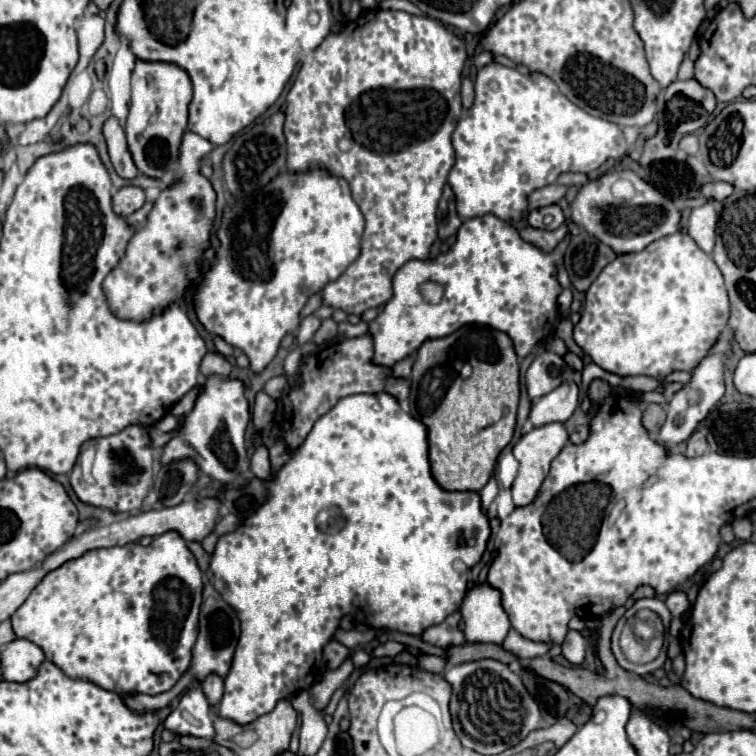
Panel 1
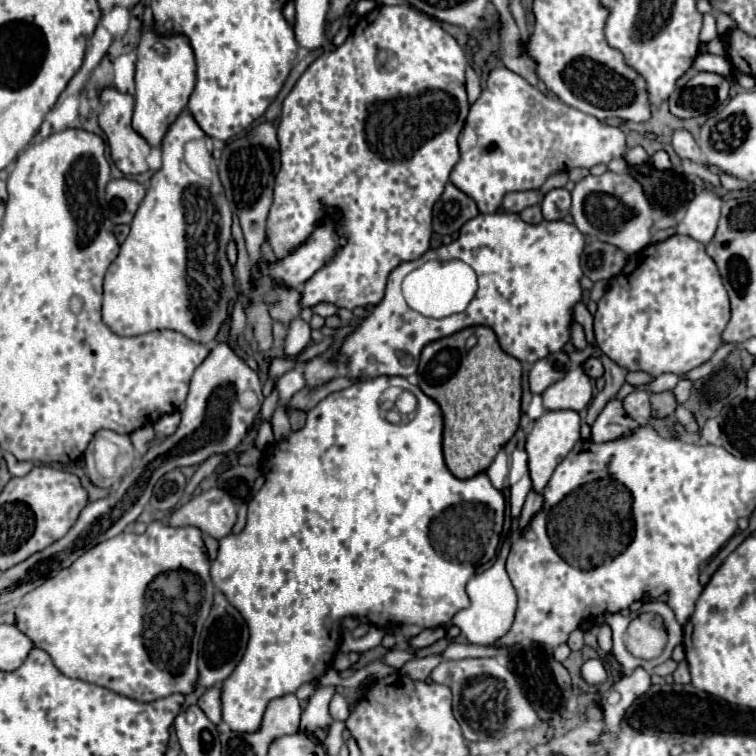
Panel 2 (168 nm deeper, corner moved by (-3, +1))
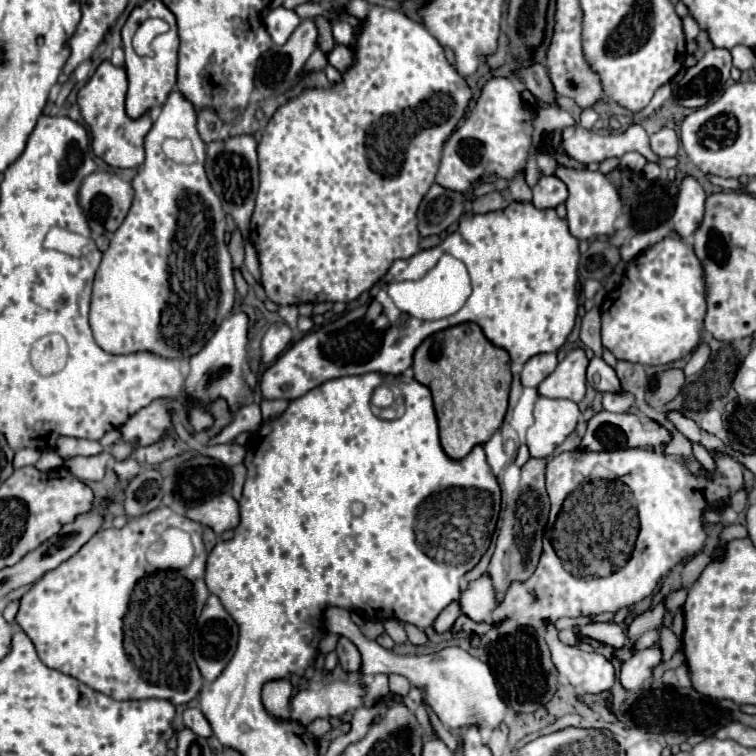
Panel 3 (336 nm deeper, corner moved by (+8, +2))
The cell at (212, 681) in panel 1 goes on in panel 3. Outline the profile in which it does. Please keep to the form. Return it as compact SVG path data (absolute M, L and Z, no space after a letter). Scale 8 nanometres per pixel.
M186 708L184 710L184 726L188 726L190 730L194 730L198 736L204 736L204 738L208 738L212 734L212 728L200 708Z

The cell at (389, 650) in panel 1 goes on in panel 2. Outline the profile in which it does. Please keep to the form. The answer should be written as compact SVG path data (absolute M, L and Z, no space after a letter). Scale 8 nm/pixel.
M433 627L433 629L423 629L417 637L409 639L409 643L415 647L415 649L423 649L423 647L429 647L433 645L435 641L439 641L441 637L445 637L447 629L445 627Z

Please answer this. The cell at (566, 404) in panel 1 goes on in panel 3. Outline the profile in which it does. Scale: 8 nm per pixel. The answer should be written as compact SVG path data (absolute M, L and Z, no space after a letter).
M572 350L558 364L558 368L540 382L538 394L546 398L566 398L580 402L586 392L586 366L588 358L584 350Z

